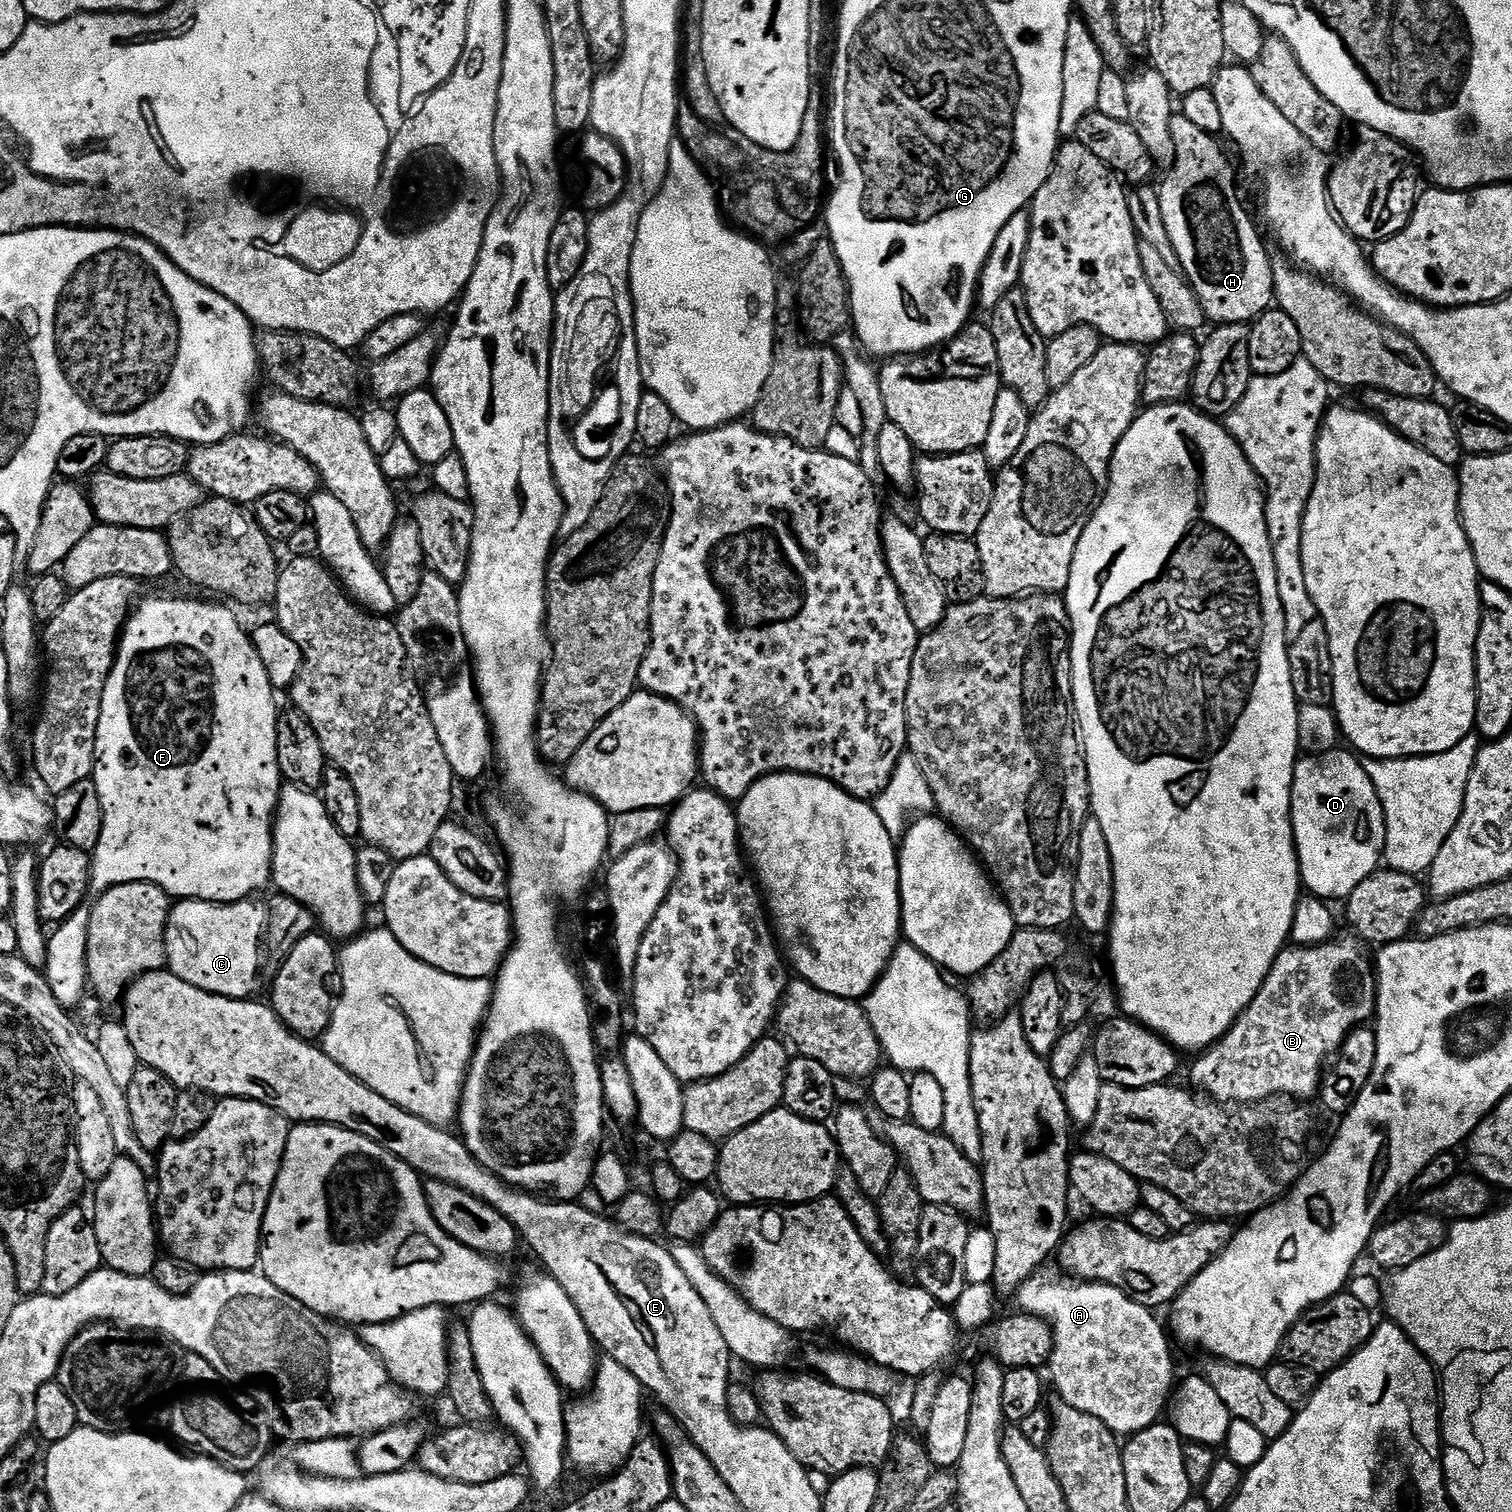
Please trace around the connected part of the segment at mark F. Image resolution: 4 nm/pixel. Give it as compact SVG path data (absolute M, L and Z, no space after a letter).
M152 596L152 597L150 597L150 598L149 598L149 600L144 600L144 601L142 601L142 600L143 600L143 599L141 599L141 600L140 600L140 601L139 601L139 603L137 603L137 604L136 604L136 605L135 605L135 607L133 607L133 608L132 608L132 609L131 609L131 612L130 612L130 615L129 615L129 616L128 616L128 618L127 618L127 620L126 620L126 623L125 623L125 625L124 625L124 627L123 627L123 629L122 629L122 631L121 631L121 634L120 634L120 639L119 639L119 641L118 641L118 643L117 643L117 646L116 646L116 656L115 656L115 659L114 659L114 660L113 660L113 662L112 662L112 668L111 668L111 669L109 669L109 671L108 671L108 677L107 677L107 678L106 678L106 682L105 682L105 683L104 683L104 689L103 689L103 690L102 690L102 696L101 696L101 698L100 698L100 712L99 712L99 713L97 713L97 715L96 715L96 741L95 741L95 742L94 742L94 758L93 758L93 759L92 759L92 774L91 774L91 777L90 777L90 779L91 779L91 781L92 781L92 785L94 785L94 787L96 787L96 790L97 790L97 792L98 792L98 798L99 798L99 799L100 799L100 837L99 837L99 838L98 838L98 840L97 840L97 842L96 842L96 847L95 847L95 848L93 848L93 849L91 849L91 852L90 852L90 888L91 888L91 891L92 891L92 888L93 888L93 890L94 890L94 891L93 891L93 893L96 893L96 894L99 894L99 893L102 893L102 892L105 892L105 891L106 891L106 890L107 890L107 888L113 888L113 887L114 887L114 886L118 886L118 885L119 885L119 884L153 884L153 885L154 885L154 886L158 886L158 887L159 887L159 888L160 888L160 889L161 889L161 890L162 890L162 891L163 891L163 892L167 892L167 893L168 893L168 895L169 895L169 897L172 897L172 898L175 898L175 899L176 899L176 900L177 900L177 901L181 901L181 900L205 900L205 901L206 901L206 902L214 902L214 903L215 903L215 904L233 904L233 903L234 903L234 902L238 902L238 901L239 901L239 900L247 900L247 899L249 899L249 898L252 898L252 897L255 897L255 896L256 896L256 895L257 895L257 894L256 894L256 893L255 893L255 892L260 892L260 891L262 891L262 890L263 890L263 888L264 888L264 887L266 887L266 886L267 886L267 887L269 887L269 884L270 884L270 881L271 881L271 878L272 878L272 830L273 830L273 827L274 827L274 815L275 815L275 813L276 813L276 805L277 805L277 804L278 804L278 803L279 803L279 800L280 800L280 789L281 789L281 787L282 787L282 777L281 777L281 775L280 775L280 767L279 767L279 766L278 766L278 746L277 746L277 745L276 745L276 717L277 717L277 715L278 715L278 707L277 707L277 708L276 708L276 700L275 700L275 698L274 698L274 697L272 697L272 695L274 695L274 689L273 689L273 686L272 686L272 683L271 683L271 682L270 682L270 678L269 678L269 677L268 677L268 675L267 675L267 674L266 674L266 666L262 666L262 658L258 658L258 654L257 654L257 653L256 653L256 651L255 651L255 650L254 650L254 646L253 646L253 645L252 645L252 638L251 638L251 635L249 635L249 633L248 633L248 632L247 632L247 631L245 631L245 632L243 632L243 630L242 630L242 629L240 629L240 624L239 624L239 622L238 622L238 621L236 621L236 616L235 616L235 614L234 614L234 613L232 613L232 612L231 612L231 610L230 610L230 609L228 609L228 608L223 608L223 606L222 606L222 605L220 605L220 604L207 604L207 602L206 602L206 601L204 601L204 600L179 600L179 598L178 598L178 597L176 597L176 596Z

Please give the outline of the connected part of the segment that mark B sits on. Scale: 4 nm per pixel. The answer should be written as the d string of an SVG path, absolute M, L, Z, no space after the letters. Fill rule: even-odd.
M1347 935L1348 936L1342 937L1341 940L1339 940L1339 938L1333 938L1326 944L1318 944L1315 946L1288 946L1285 947L1283 952L1278 954L1278 958L1274 962L1274 966L1270 970L1266 982L1258 990L1254 1002L1250 1002L1250 1006L1242 1013L1239 1019L1236 1020L1236 1025L1224 1035L1223 1039L1212 1045L1212 1047L1207 1049L1203 1054L1195 1057L1196 1065L1192 1068L1192 1080L1197 1084L1195 1087L1199 1089L1201 1093L1207 1094L1211 1099L1225 1106L1258 1104L1270 1100L1274 1096L1290 1096L1297 1102L1308 1102L1311 1096L1313 1099L1313 1097L1319 1093L1322 1069L1339 1053L1340 1047L1344 1044L1346 1037L1352 1033L1354 1029L1367 1025L1376 1014L1375 983L1368 982L1368 984L1359 984L1359 980L1364 980L1367 976L1369 979L1369 977L1373 975L1373 961L1370 959L1370 956L1364 953L1365 945L1361 943L1355 935Z

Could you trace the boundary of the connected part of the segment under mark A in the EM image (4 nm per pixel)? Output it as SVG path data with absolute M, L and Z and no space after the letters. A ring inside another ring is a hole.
M1041 1270L1036 1273L1036 1275L1031 1276L1030 1279L1028 1279L1027 1282L1020 1287L1020 1291L1015 1293L1014 1300L1017 1300L1018 1303L1020 1303L1019 1311L1021 1313L1027 1314L1029 1316L1037 1316L1038 1318L1042 1318L1044 1321L1046 1321L1047 1324L1052 1325L1052 1337L1054 1338L1054 1346L1052 1347L1052 1359L1050 1361L1050 1369L1052 1368L1052 1380L1050 1376L1050 1384L1052 1387L1052 1384L1054 1387L1056 1387L1056 1393L1055 1395L1059 1397L1061 1400L1065 1400L1066 1403L1068 1403L1070 1406L1074 1406L1074 1410L1082 1410L1086 1414L1090 1414L1094 1418L1098 1418L1098 1422L1102 1422L1104 1425L1108 1427L1108 1429L1111 1432L1116 1433L1117 1437L1120 1438L1127 1438L1132 1435L1133 1432L1141 1432L1142 1430L1146 1430L1149 1428L1150 1425L1157 1423L1161 1419L1160 1416L1163 1414L1165 1415L1166 1412L1166 1405L1169 1403L1170 1397L1174 1391L1174 1385L1177 1383L1178 1375L1176 1376L1176 1368L1174 1365L1172 1365L1172 1348L1170 1345L1168 1345L1168 1336L1169 1333L1166 1331L1164 1333L1164 1328L1162 1325L1159 1324L1158 1321L1155 1320L1153 1309L1150 1308L1143 1308L1138 1302L1134 1302L1130 1299L1130 1297L1127 1296L1126 1293L1124 1293L1122 1290L1118 1290L1114 1286L1110 1286L1109 1284L1094 1284L1091 1282L1085 1282L1083 1280L1077 1280L1067 1274L1059 1274L1060 1276L1055 1276L1054 1273L1048 1272L1049 1270Z

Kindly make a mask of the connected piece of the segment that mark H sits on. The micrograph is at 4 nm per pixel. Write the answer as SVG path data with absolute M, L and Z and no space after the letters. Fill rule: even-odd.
M1183 114L1173 115L1170 122L1170 134L1174 138L1174 146L1176 147L1176 160L1167 169L1168 177L1164 180L1164 185L1159 185L1160 205L1162 206L1162 222L1166 222L1166 234L1170 234L1170 242L1174 242L1174 254L1178 254L1178 262L1180 263L1180 272L1186 277L1188 284L1196 293L1197 298L1201 302L1202 310L1207 319L1213 325L1222 324L1248 324L1254 322L1263 312L1269 311L1274 304L1274 293L1272 291L1272 260L1268 252L1264 249L1264 244L1260 241L1260 232L1256 229L1254 221L1248 217L1248 212L1244 209L1244 204L1240 201L1240 196L1236 193L1236 184L1232 181L1232 168L1228 165L1228 160L1224 157L1224 152L1220 149L1220 144L1213 133L1206 130L1198 130L1198 126L1194 126L1194 122L1190 122L1190 118L1186 118Z

